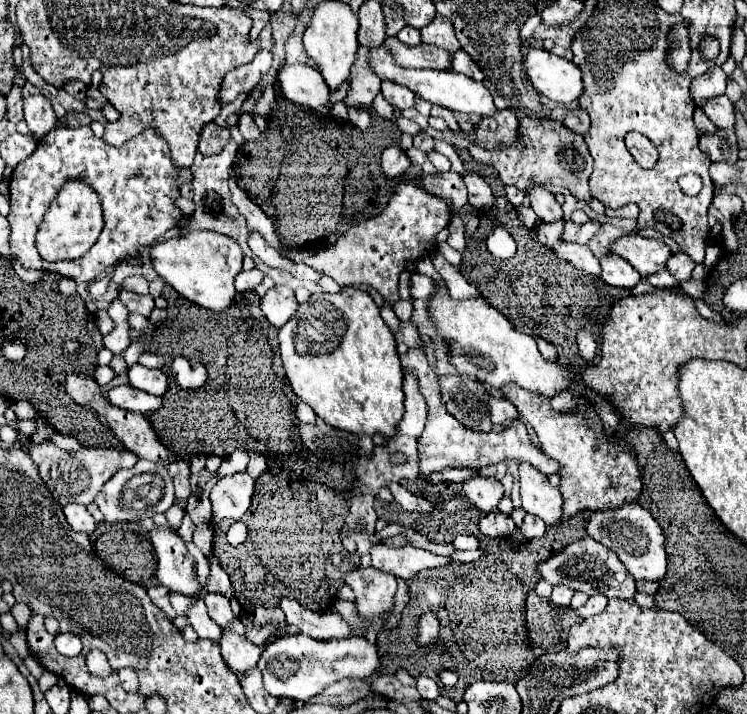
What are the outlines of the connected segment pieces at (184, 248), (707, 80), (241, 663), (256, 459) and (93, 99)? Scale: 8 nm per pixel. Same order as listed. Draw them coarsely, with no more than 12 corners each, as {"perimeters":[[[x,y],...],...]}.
{"perimeters":[[[195,230],[151,248],[155,272],[189,302],[231,306],[239,244]],[[719,66],[691,82],[695,106],[723,96],[727,76]],[[223,630],[221,654],[239,676],[253,670],[263,652],[245,636]],[[249,452],[247,472],[259,478],[265,470],[265,460],[257,452]],[[87,86],[83,104],[101,110],[107,100],[97,86]]]}

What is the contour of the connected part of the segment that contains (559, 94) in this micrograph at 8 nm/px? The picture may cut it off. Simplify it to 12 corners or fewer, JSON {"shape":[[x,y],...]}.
{"shape":[[543,48],[523,58],[529,84],[553,102],[583,92],[581,70]]}

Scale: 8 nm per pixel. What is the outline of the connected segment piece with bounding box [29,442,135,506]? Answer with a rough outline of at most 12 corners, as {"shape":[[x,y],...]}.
{"shape":[[33,444],[31,458],[61,506],[91,504],[135,456],[113,448],[65,452]]}

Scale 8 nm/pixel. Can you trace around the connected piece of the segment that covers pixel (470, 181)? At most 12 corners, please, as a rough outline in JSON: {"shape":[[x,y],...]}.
{"shape":[[465,172],[469,204],[487,212],[495,204],[489,184]]}

